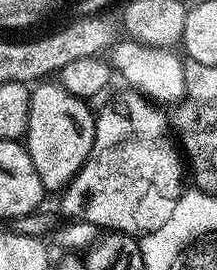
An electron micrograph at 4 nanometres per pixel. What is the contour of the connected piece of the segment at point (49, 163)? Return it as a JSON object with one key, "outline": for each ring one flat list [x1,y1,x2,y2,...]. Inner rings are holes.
{"outline":[[41,83,32,90,33,102,29,112,29,130,25,132,24,144,28,146,29,158,46,190,60,190,73,180,78,171,79,157,73,153,56,153,53,141,65,145,77,137,77,120,85,113,86,102,73,97,57,83],[53,84,53,85,49,85],[74,164,74,165,73,165]]}

